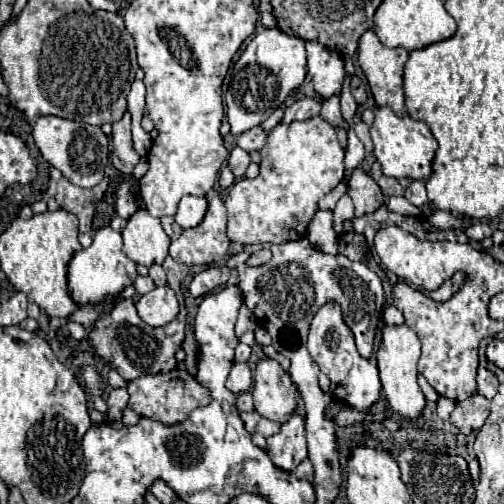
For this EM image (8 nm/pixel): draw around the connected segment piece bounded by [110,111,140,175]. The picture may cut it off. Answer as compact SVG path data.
M126 111L126 115L114 123L114 131L112 131L112 165L124 173L124 175L132 175L134 165L140 161L138 153L134 151L132 145L132 135L130 135L130 113Z

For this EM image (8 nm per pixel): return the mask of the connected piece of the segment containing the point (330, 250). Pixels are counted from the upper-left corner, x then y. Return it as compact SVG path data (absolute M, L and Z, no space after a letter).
M318 211L308 225L306 239L310 245L322 253L336 255L338 253L338 233L332 227L332 211Z

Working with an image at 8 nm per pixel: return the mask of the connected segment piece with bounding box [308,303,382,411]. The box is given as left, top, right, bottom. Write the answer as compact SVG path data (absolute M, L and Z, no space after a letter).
M326 303L312 319L310 335L308 335L308 351L310 351L312 359L320 365L322 373L326 377L330 377L332 392L335 395L341 395L336 397L364 411L368 411L379 401L382 383L378 377L378 367L358 355L354 337L352 337L350 329L346 327L346 323L342 321L342 311L336 303Z

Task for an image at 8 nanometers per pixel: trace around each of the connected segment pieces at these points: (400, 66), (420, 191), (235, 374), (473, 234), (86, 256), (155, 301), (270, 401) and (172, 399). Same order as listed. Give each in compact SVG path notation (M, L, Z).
M366 31L360 37L358 43L358 63L360 69L364 71L368 85L372 89L372 95L376 99L376 105L388 105L396 115L404 115L406 113L406 105L404 105L404 89L402 89L402 71L404 71L404 63L408 59L408 51L406 49L388 49L380 43L380 39L374 35L374 31Z
M412 181L404 193L404 197L416 205L416 207L424 207L428 203L428 197L426 197L426 189L424 189L424 181Z
M234 363L230 375L228 375L228 381L226 381L226 387L238 395L238 393L244 393L252 387L252 371L246 363Z
M484 221L472 223L470 227L466 227L464 233L466 233L472 241L482 241L482 239L486 239L486 237L492 237L492 229L490 229L490 225L484 223Z
M102 227L88 249L78 251L68 265L68 287L78 305L98 303L108 293L120 293L136 279L136 263L122 253L122 235L112 227Z
M168 285L156 287L136 301L136 309L140 319L146 321L148 325L152 327L168 325L178 315L176 293Z
M274 359L258 361L252 397L256 413L278 423L284 423L296 409L296 385Z
M174 369L168 373L158 375L144 375L128 383L130 401L128 407L134 409L140 417L150 417L166 425L174 425L184 421L194 409L206 407L210 403L210 391L206 391L204 385L200 385L188 371Z

